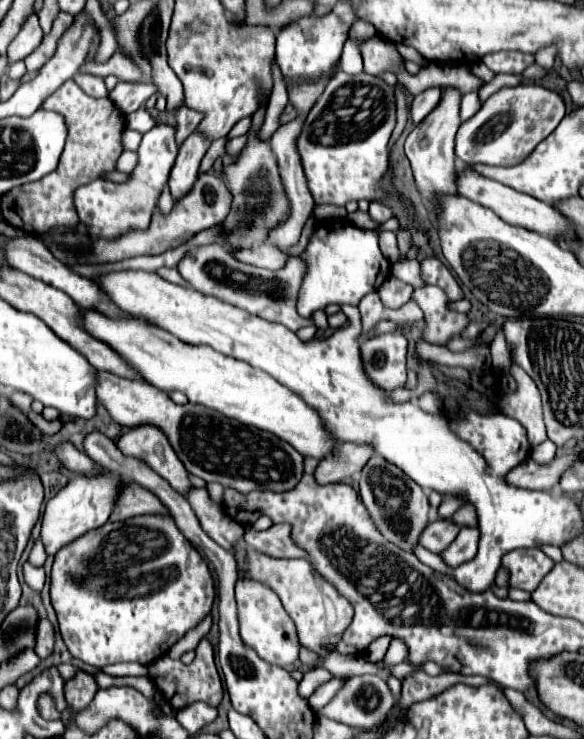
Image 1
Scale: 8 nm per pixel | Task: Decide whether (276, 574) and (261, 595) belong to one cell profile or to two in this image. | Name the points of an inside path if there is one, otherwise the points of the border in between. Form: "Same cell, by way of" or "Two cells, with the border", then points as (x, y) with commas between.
Two cells, with the border (250, 579), (269, 585), (277, 593), (285, 610), (295, 623), (300, 647)

